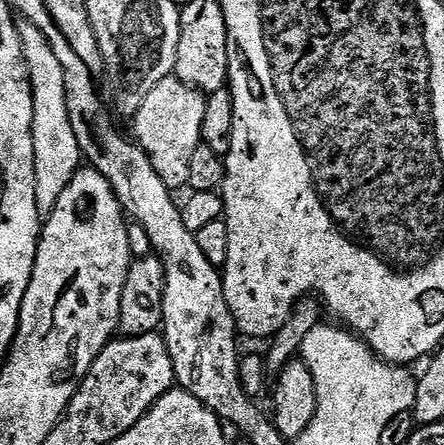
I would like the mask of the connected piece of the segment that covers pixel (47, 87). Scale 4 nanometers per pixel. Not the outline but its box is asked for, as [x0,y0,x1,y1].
[17,20,83,215]

